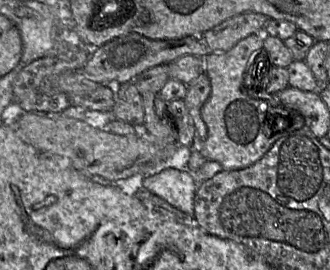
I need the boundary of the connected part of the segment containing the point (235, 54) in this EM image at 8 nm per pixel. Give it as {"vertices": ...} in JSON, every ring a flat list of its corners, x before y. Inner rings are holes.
{"vertices":[[256,33,240,40,227,52,212,53,203,58,204,73,208,76,211,84,211,92,201,108,201,117,207,127,207,137,199,147,200,154,207,161,218,162,223,170,233,171,247,168,257,162,280,138,288,135,288,130,283,130,280,119,270,118,267,105,259,99,252,98,245,88,243,89,244,73,247,66,254,62,254,55,263,49,263,33]]}

